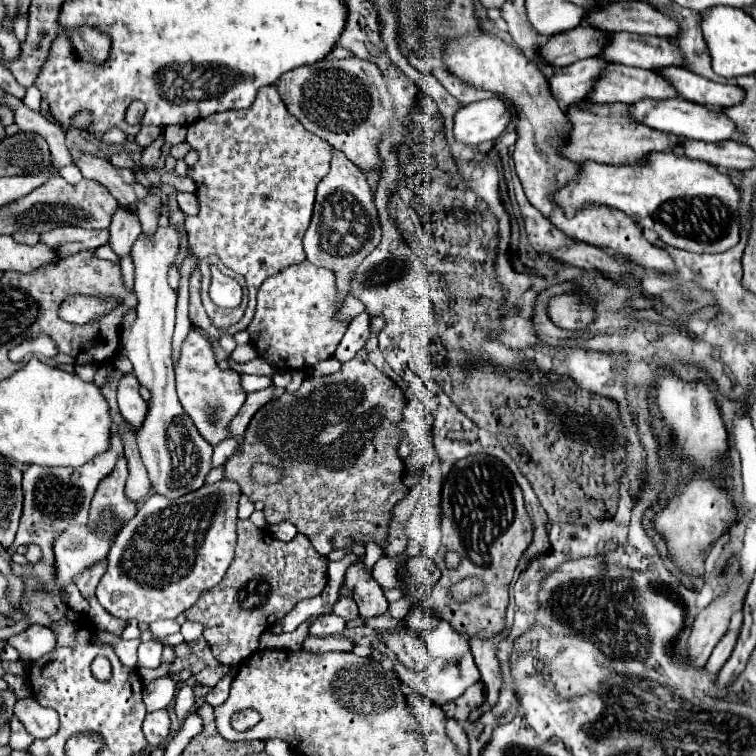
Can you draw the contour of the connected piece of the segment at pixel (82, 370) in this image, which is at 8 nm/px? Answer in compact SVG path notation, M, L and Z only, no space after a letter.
M78 365L75 367L75 373L84 381L84 382L93 382L94 376L98 370L97 365Z

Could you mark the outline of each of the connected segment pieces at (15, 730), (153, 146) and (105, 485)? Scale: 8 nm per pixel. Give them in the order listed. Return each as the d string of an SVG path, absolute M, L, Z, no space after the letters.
M12 717L10 721L12 733L10 733L10 747L12 749L28 749L32 745L32 735L24 729L24 725L20 721L16 721L16 717Z
M160 127L160 135L144 149L144 155L142 155L142 165L144 165L144 169L142 169L142 171L146 171L150 165L154 165L154 163L158 161L162 145L164 145L164 127Z
M122 457L114 471L100 483L94 499L92 499L92 507L90 507L90 521L92 525L96 525L96 529L104 527L104 513L112 513L112 517L120 517L122 525L128 523L134 515L136 515L136 505L132 501L126 499L124 495L124 483L128 477L128 465L126 459Z

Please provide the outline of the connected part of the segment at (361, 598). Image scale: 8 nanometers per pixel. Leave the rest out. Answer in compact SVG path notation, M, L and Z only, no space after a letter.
M364 563L350 565L346 571L344 583L352 591L362 619L370 619L370 617L378 617L378 615L386 613L388 601L380 589L380 585L374 581L374 577L366 575Z

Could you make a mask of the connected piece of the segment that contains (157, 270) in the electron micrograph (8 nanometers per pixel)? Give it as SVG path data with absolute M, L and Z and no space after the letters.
M174 225L158 227L150 237L142 233L130 249L134 261L134 289L138 295L136 321L122 331L122 349L134 365L134 375L140 385L150 391L148 417L136 431L138 451L148 469L148 477L154 493L168 499L178 499L204 485L206 475L212 469L212 445L200 437L192 419L184 413L176 387L172 367L172 333L174 333L174 309L176 293L168 285L168 269L176 265L180 247L180 231Z

